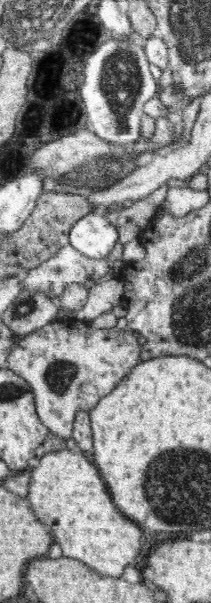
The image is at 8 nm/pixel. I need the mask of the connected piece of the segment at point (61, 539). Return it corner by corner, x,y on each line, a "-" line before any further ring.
64,448
44,454
30,472
28,502
37,519
48,526
64,557
83,562
110,577
121,578
126,566
143,570
138,561
144,552
140,527
116,508
96,465
90,464
82,452
74,454

